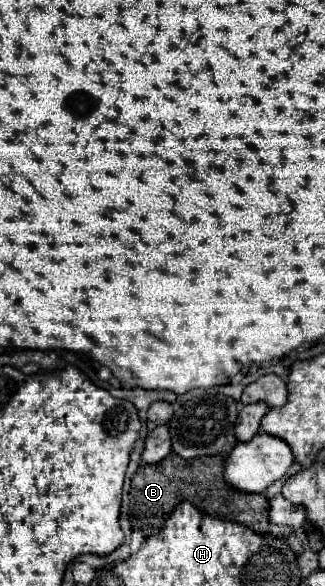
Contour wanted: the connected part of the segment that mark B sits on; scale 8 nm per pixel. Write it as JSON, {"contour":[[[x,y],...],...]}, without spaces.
{"contour":[[[176,454],[166,456],[166,460],[160,460],[158,464],[140,464],[130,480],[130,494],[128,500],[122,490],[122,508],[120,508],[120,526],[126,534],[126,544],[130,542],[130,534],[134,530],[140,530],[146,538],[160,532],[176,504],[190,502],[196,508],[200,508],[204,514],[220,518],[220,520],[232,520],[236,524],[242,524],[250,528],[256,534],[268,534],[268,500],[264,494],[242,494],[232,490],[224,482],[224,462],[220,456],[212,456],[202,462],[202,458],[194,460],[182,460]]]}

